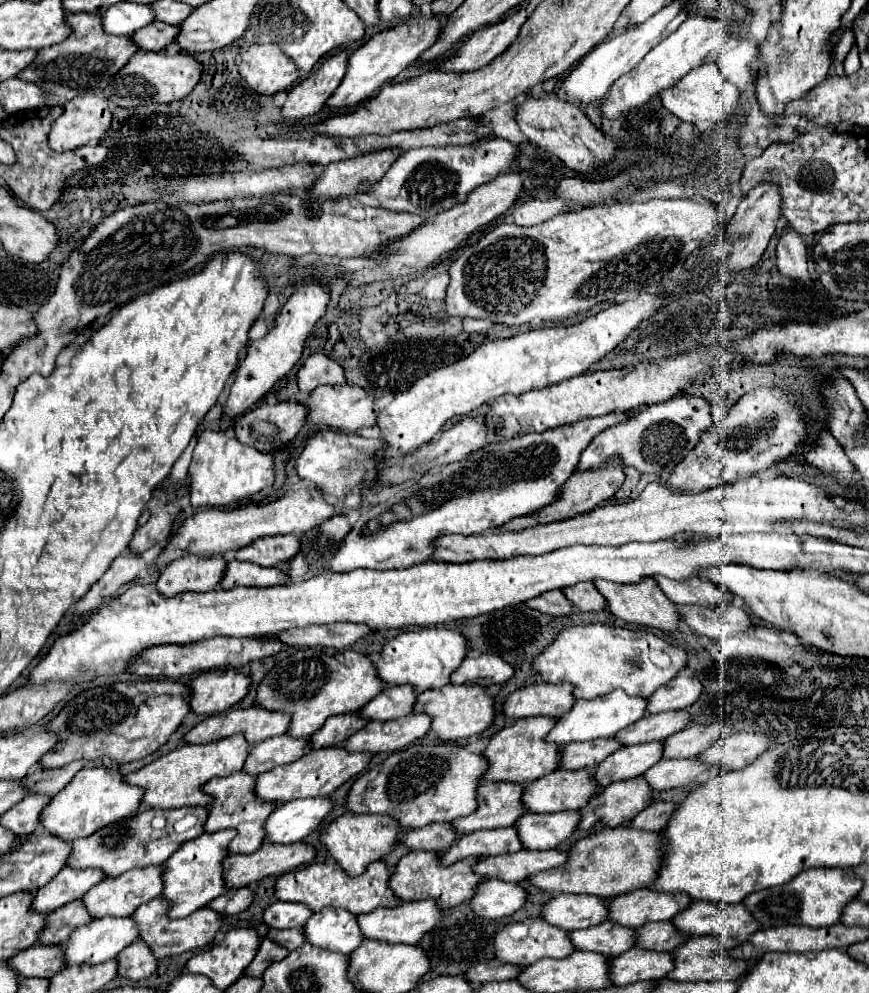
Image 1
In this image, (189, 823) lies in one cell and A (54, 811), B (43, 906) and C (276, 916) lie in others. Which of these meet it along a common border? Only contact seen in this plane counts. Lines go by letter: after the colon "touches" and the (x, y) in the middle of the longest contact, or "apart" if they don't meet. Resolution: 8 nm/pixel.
A: touches (108, 824)
B: touches (87, 868)
C: apart

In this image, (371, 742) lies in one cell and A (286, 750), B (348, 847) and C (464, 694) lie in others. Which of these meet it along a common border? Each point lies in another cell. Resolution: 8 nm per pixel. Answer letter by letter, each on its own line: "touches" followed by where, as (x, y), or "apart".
A: apart
B: apart
C: touches (425, 714)

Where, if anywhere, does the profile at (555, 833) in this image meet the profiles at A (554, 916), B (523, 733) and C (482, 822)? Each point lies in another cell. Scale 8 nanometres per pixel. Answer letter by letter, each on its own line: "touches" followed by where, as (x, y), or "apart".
A: apart
B: apart
C: touches (517, 818)

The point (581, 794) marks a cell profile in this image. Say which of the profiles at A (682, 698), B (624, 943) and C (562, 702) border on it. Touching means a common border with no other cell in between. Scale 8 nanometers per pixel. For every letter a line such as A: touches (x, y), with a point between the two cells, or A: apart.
A: apart
B: apart
C: apart

